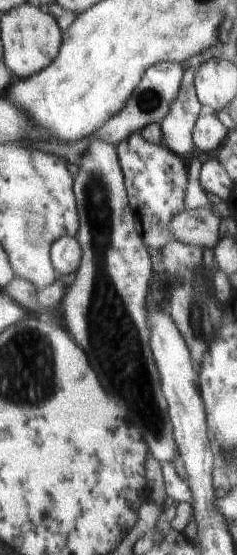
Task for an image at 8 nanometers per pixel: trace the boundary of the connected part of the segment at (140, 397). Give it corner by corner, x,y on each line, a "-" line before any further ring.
92,139
88,143
88,147
81,154
81,158
76,165
79,166
79,170
74,177
74,191
75,203
78,205
79,213
79,232
75,237
80,245
82,254
78,270
75,272
76,280
74,280
71,286
66,288
65,295
61,300
64,307
66,324
72,336
75,337
76,344
79,344
80,348
84,349
88,360
92,360
92,364
96,364
96,372
100,372
100,380
104,380
104,388
108,388
108,392
112,392
112,396
116,396
116,400
120,400
120,402
124,402
124,404
132,404
132,406
124,406
124,408
128,408
128,422
134,424
134,427
140,430
139,434
142,434
141,438
147,440
152,456
161,463
170,461
173,464
173,460
178,455
177,444
175,443
174,437
174,425
171,423
170,406
167,404
167,397
164,396
162,385
159,381
159,369
155,365
155,359
152,356
150,348
150,328
147,323
148,296
150,294
154,271
151,267
147,245
144,244
143,237
141,237
138,234
138,230
136,230
136,221
134,220
132,210
130,210
123,172
119,163
118,149
108,141

